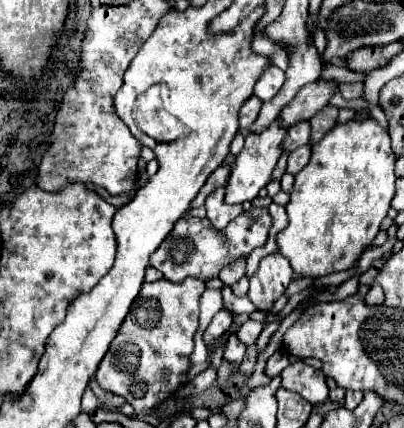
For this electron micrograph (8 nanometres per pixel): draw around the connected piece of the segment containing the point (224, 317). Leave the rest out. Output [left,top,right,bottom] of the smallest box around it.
[204,308,234,344]

